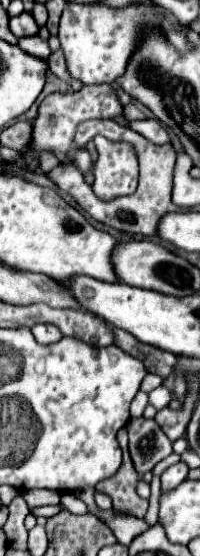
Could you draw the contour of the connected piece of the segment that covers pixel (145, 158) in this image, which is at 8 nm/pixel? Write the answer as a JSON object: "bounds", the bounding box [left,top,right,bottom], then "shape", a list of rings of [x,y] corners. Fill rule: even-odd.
{"bounds":[48,119,182,237],"shape":[[[92,119],[92,121],[84,121],[76,127],[76,147],[80,149],[86,149],[88,143],[96,137],[96,135],[104,135],[108,137],[110,141],[130,141],[134,147],[136,147],[136,153],[138,153],[138,159],[140,159],[140,181],[138,181],[138,189],[128,195],[128,197],[114,197],[110,201],[102,201],[94,195],[92,187],[84,181],[84,177],[80,175],[80,171],[76,169],[76,163],[72,157],[66,157],[64,163],[60,163],[58,167],[54,167],[48,177],[52,183],[58,185],[60,191],[72,195],[76,199],[76,203],[94,219],[94,221],[100,221],[100,223],[106,223],[108,227],[114,227],[118,231],[124,231],[124,233],[138,233],[138,235],[146,235],[146,237],[152,237],[156,235],[156,225],[158,225],[158,219],[164,215],[164,213],[170,213],[170,211],[180,211],[182,207],[174,205],[172,203],[172,187],[173,187],[173,173],[174,163],[176,163],[176,153],[170,143],[166,145],[156,145],[148,139],[144,139],[140,133],[128,129],[128,127],[122,127],[118,125],[116,121],[112,119]]]}

